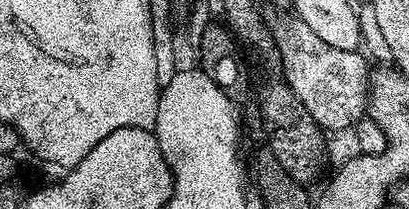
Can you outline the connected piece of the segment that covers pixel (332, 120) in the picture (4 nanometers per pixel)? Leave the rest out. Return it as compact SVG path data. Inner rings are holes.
M297 17L290 19L278 19L273 21L272 30L274 35L274 47L277 58L282 63L281 78L296 93L296 97L308 109L308 113L322 128L323 132L342 131L353 128L359 119L363 118L368 111L368 92L372 78L371 68L366 68L366 59L362 56L361 50L349 51L348 49L336 49L332 45L327 45L319 35L312 33L304 21Z

